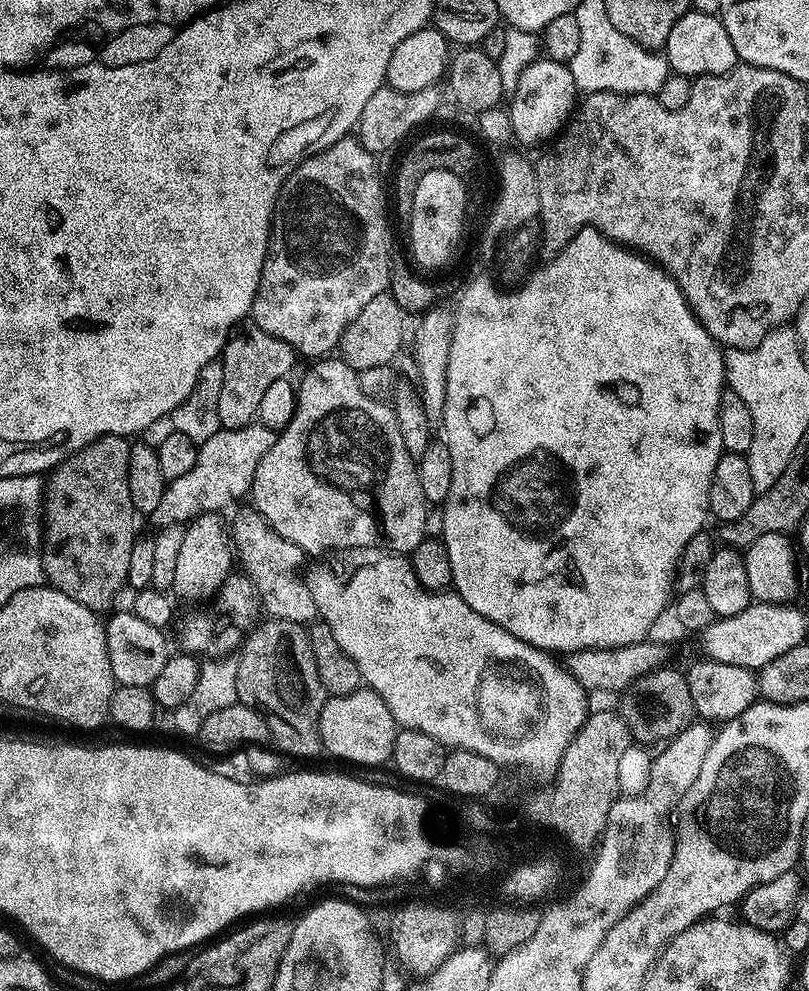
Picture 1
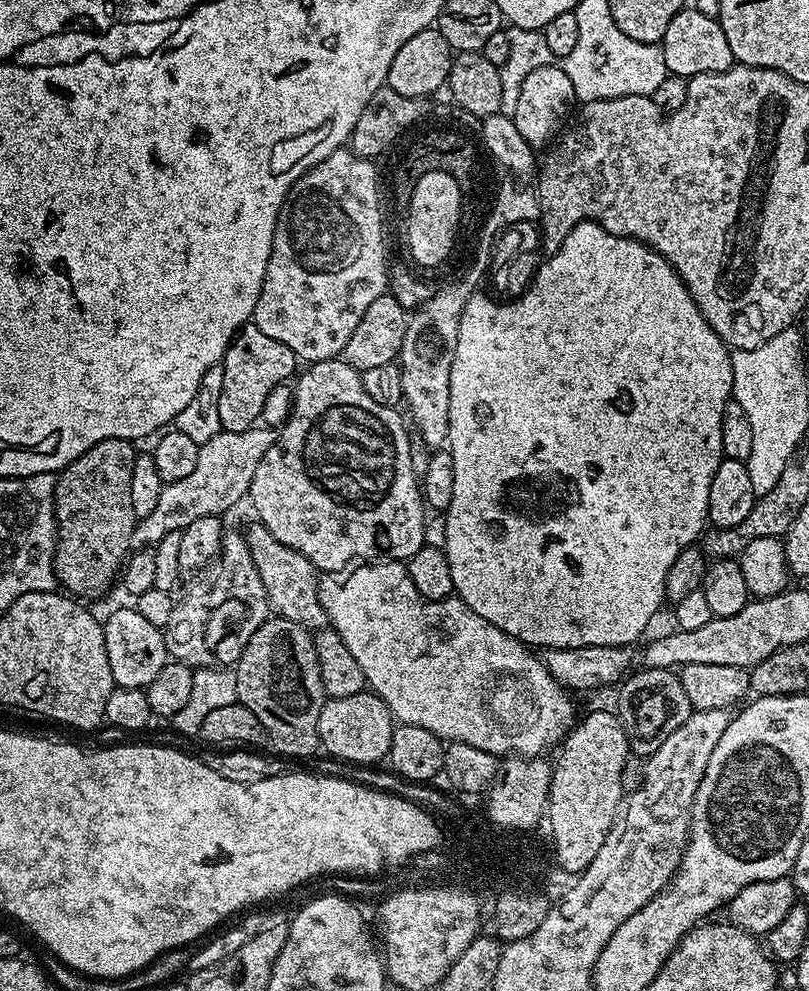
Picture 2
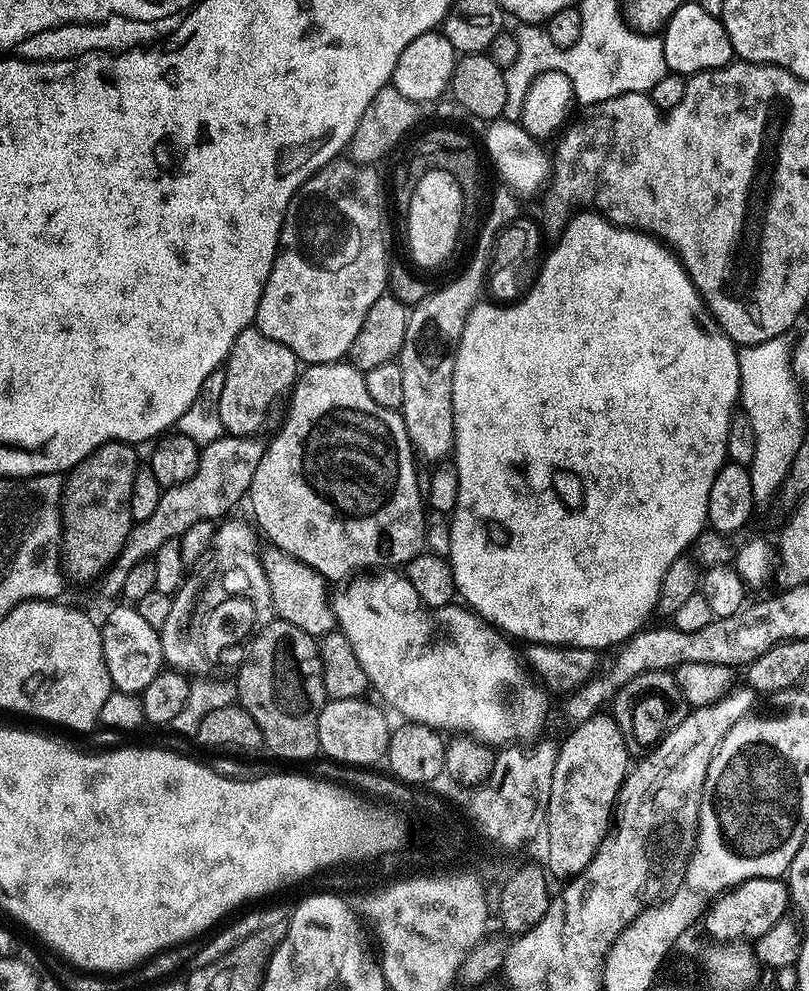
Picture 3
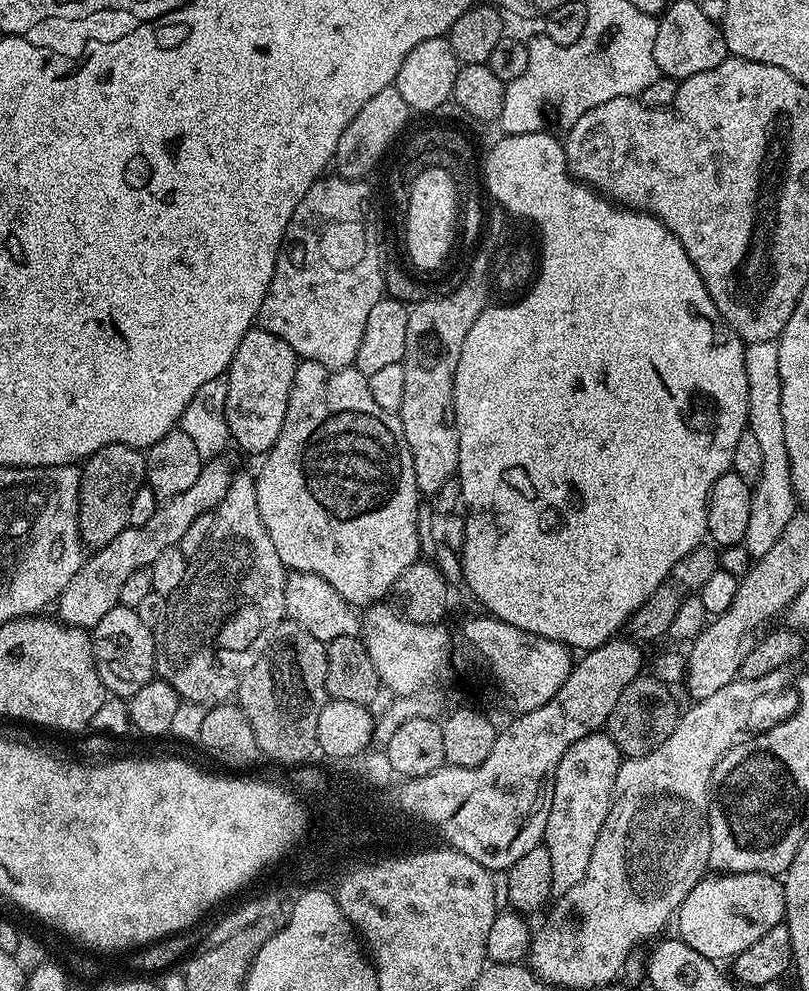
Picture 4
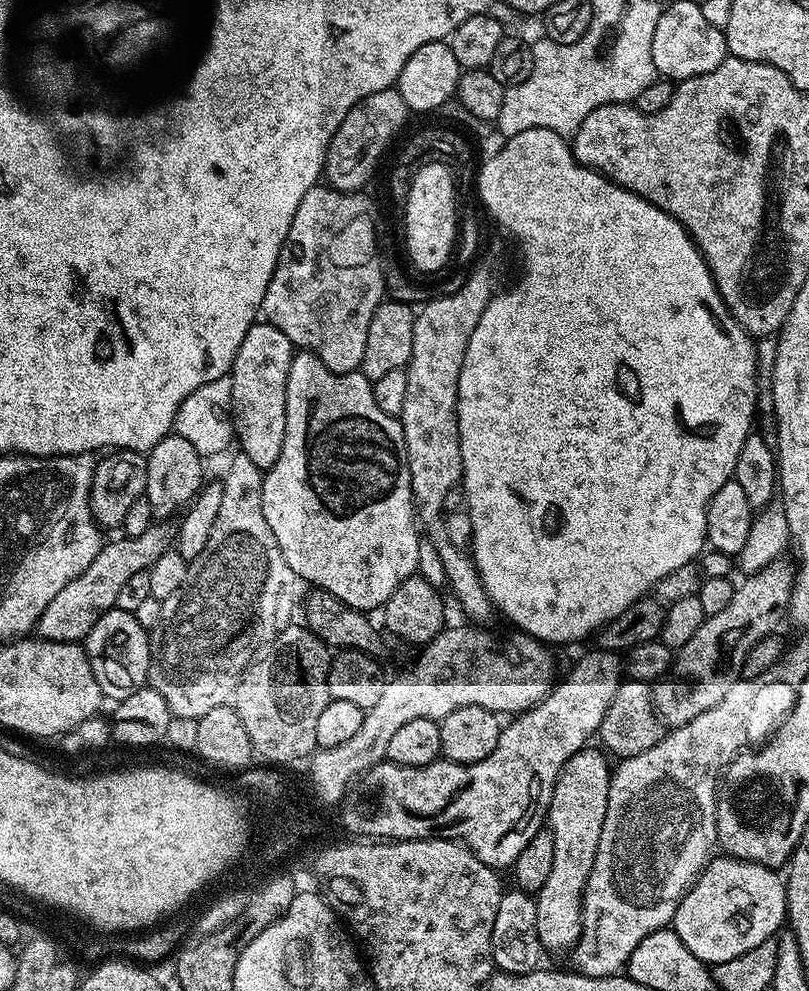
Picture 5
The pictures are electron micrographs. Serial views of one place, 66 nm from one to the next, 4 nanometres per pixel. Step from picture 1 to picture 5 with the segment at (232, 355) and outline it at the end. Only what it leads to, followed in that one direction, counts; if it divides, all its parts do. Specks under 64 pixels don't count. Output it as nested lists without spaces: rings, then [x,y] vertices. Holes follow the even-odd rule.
[[[257,322],[246,330],[242,346],[232,363],[232,430],[239,451],[256,467],[267,470],[282,454],[282,438],[286,438],[286,378],[290,378],[290,362],[294,345],[278,326]]]

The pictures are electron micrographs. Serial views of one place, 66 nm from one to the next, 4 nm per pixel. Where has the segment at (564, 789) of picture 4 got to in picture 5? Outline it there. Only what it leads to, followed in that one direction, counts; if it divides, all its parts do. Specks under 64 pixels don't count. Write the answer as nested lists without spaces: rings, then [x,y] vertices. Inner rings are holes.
[[[592,747],[581,748],[570,757],[566,766],[562,766],[550,798],[546,828],[554,838],[554,866],[550,866],[550,878],[546,878],[534,896],[538,910],[538,938],[545,953],[571,953],[584,929],[584,888],[594,866],[598,838],[602,838],[602,822],[606,822],[613,773],[610,764],[608,768],[609,757],[599,747]]]

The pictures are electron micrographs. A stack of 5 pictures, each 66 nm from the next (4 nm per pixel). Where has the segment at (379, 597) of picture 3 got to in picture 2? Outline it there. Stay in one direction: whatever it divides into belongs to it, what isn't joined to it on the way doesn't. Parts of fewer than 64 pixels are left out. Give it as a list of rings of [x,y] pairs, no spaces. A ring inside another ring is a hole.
[[[380,558],[377,561],[376,568],[354,569],[352,577],[345,584],[339,584],[332,576],[326,577],[325,580],[323,577],[319,581],[320,601],[328,615],[330,627],[338,634],[342,634],[342,642],[346,642],[350,654],[354,654],[354,658],[358,658],[358,666],[362,666],[365,685],[380,697],[380,701],[391,710],[393,717],[402,724],[420,724],[445,742],[478,746],[478,750],[492,752],[498,758],[510,756],[540,758],[545,755],[544,751],[547,748],[553,747],[552,749],[555,749],[564,737],[572,731],[577,723],[578,715],[576,716],[576,708],[572,705],[573,693],[548,673],[548,667],[544,665],[543,659],[531,647],[521,644],[510,634],[498,630],[498,626],[486,622],[486,618],[474,614],[474,610],[470,610],[470,606],[466,606],[463,600],[459,598],[424,599],[424,595],[416,589],[410,578],[407,563],[391,558]]]

